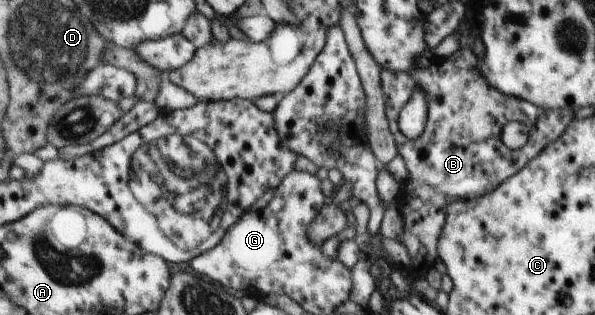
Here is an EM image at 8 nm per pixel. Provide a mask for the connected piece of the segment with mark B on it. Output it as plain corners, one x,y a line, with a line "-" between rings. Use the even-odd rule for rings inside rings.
464,46
451,56
436,60
429,68
415,68
410,73
388,71
383,76
382,90
385,96
385,111
389,127
395,138
398,152
410,171
410,176
406,180
406,192
408,192
406,196
408,197
395,201
405,222
401,242
412,254
411,257
413,264
417,265
416,268
418,267
424,272
434,267
436,258
438,258
437,244
446,222
446,205
456,199
479,197
494,190
499,184
526,167
551,142
558,140
574,119
574,112
570,109
543,109
531,102
504,94
501,90
491,87
478,70
479,60
477,58
472,48
-
418,87
422,87
428,97
427,123
424,132
418,138
409,139
399,129
398,117
402,107
410,100
413,90
-
510,121
524,123
529,128
528,142
520,150
508,150
501,141
503,126

